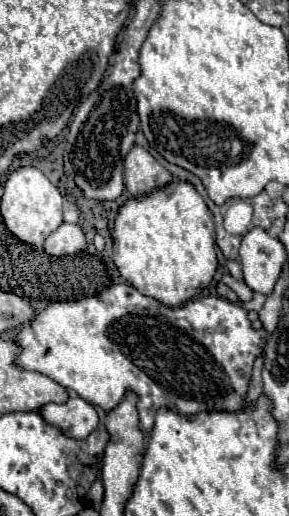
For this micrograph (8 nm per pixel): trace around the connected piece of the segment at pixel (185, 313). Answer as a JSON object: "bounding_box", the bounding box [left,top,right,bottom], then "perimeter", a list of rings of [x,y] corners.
{"bounding_box":[16,284,270,436],"perimeter":[[[110,284],[100,294],[74,302],[50,304],[30,324],[20,328],[16,342],[22,346],[18,358],[20,368],[52,378],[66,390],[74,390],[90,404],[100,406],[104,412],[114,410],[126,398],[126,392],[136,394],[138,426],[146,436],[150,436],[156,410],[160,408],[170,408],[186,418],[200,412],[242,410],[254,362],[266,348],[268,338],[270,334],[264,328],[252,328],[242,304],[232,304],[218,296],[198,296],[174,310],[154,298],[142,296],[128,284]]]}

